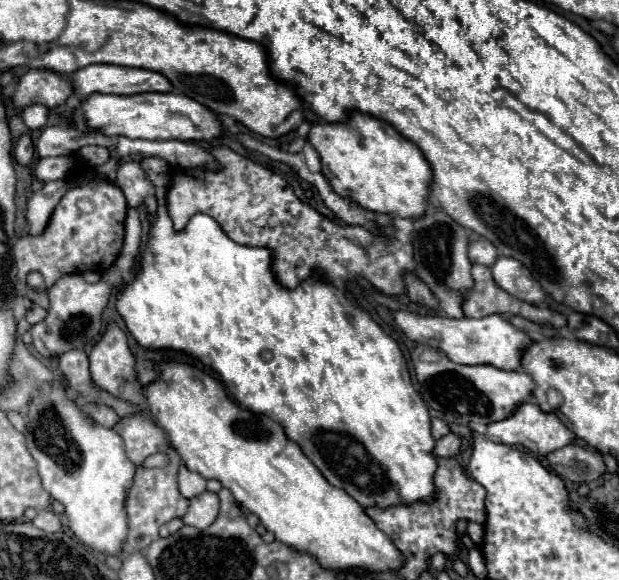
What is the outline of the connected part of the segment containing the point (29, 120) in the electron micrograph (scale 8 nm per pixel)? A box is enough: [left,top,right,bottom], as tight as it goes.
[22,103,50,129]

